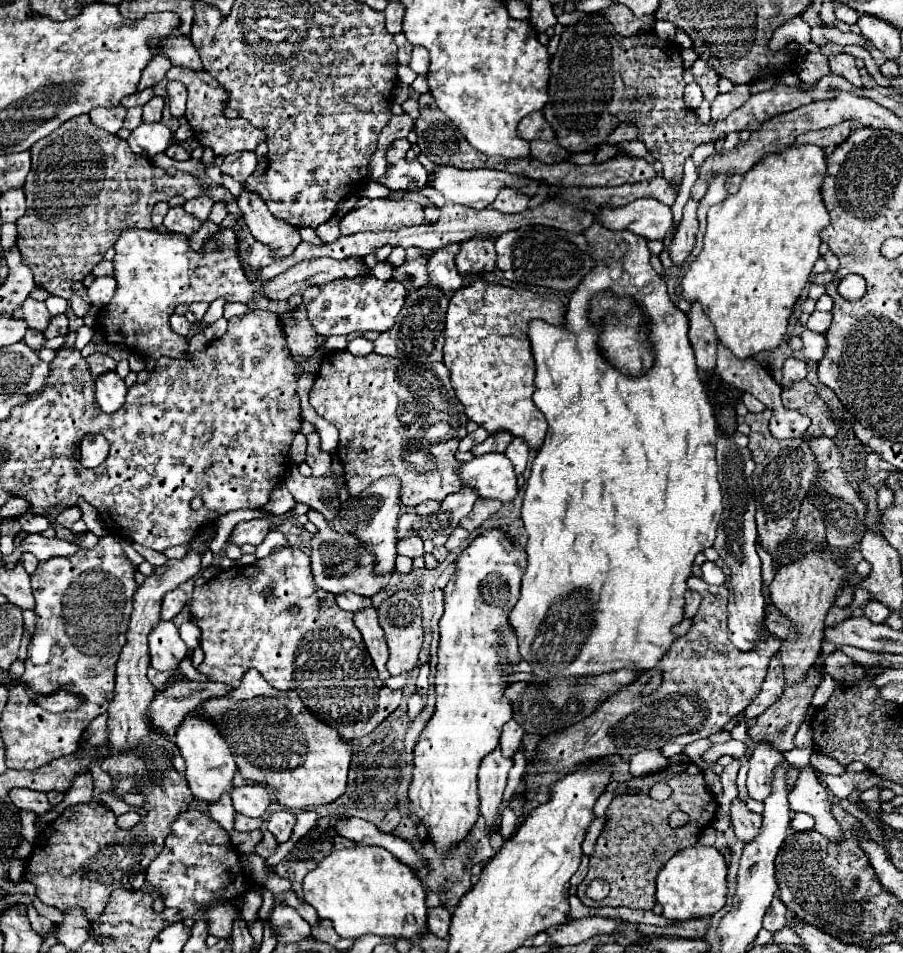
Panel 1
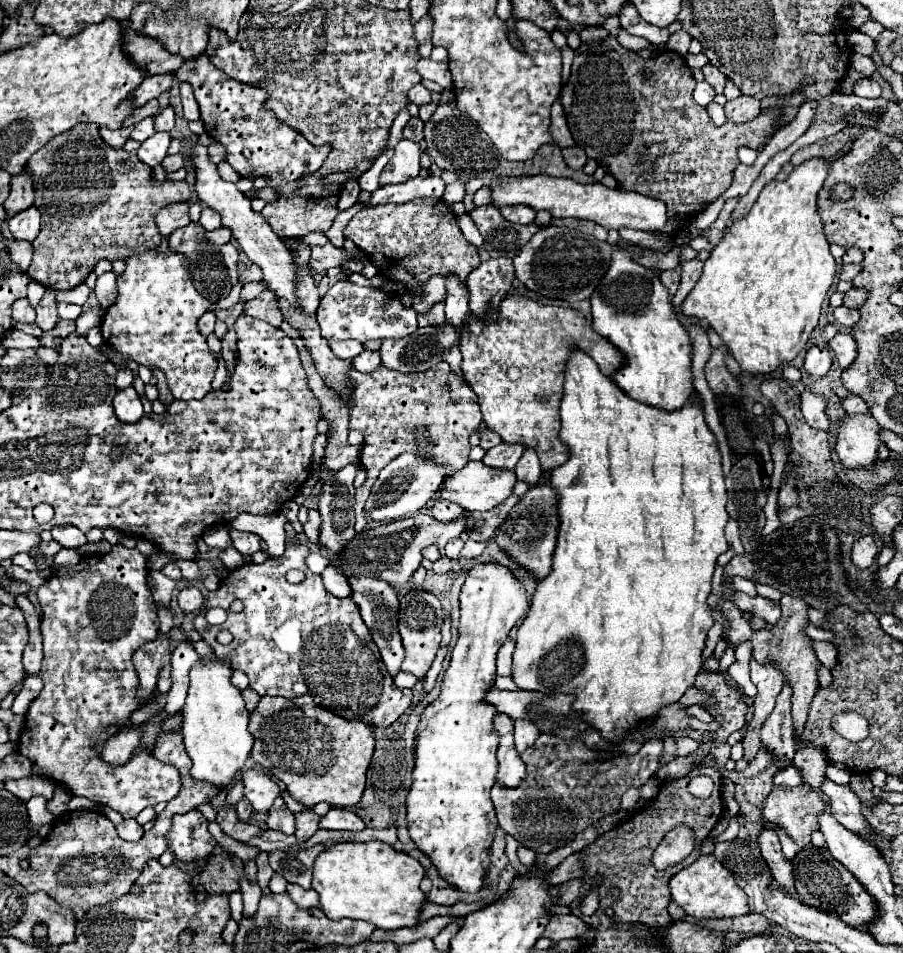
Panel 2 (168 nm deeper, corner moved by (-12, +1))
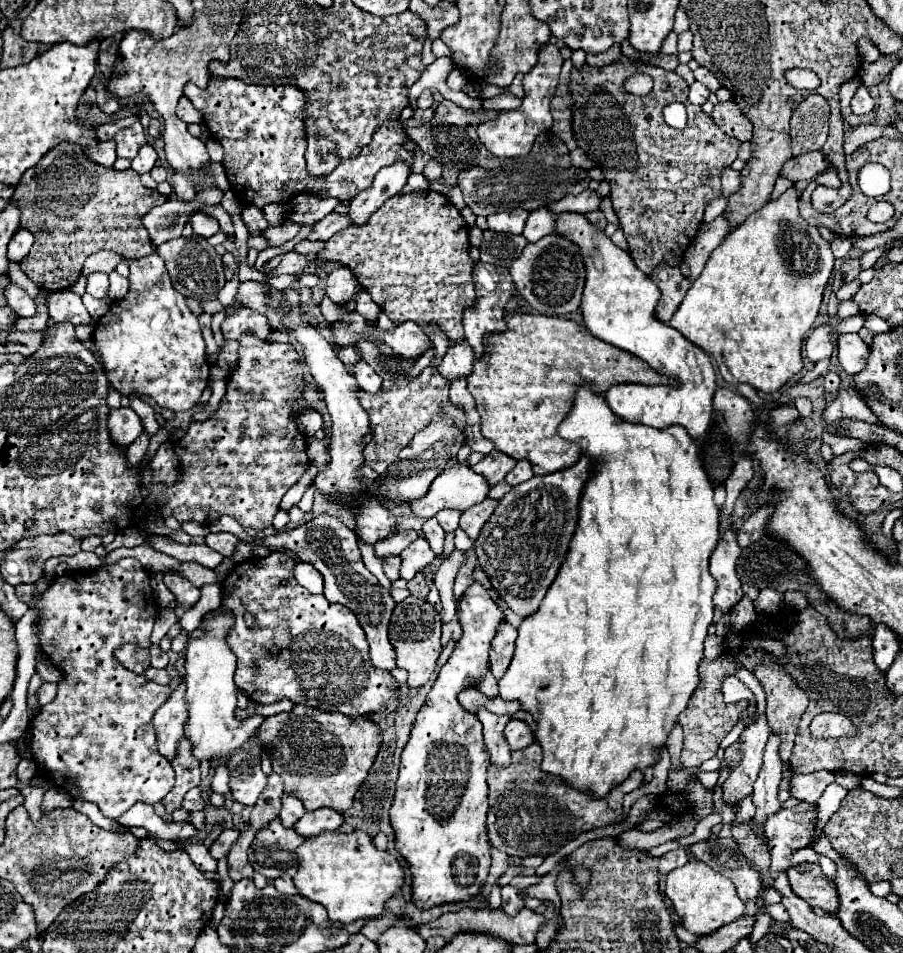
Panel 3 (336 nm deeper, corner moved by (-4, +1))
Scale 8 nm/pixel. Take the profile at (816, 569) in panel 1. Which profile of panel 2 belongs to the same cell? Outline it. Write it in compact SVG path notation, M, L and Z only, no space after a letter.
M782 596L780 600L782 606L782 618L778 620L778 624L770 630L750 630L750 642L754 648L754 658L758 662L776 662L778 668L784 672L784 678L790 682L792 686L792 720L794 720L794 730L798 734L802 734L806 718L808 718L808 710L812 704L812 698L818 690L818 668L820 668L820 660L812 648L812 638L804 632L808 626L808 610L810 606L806 602L802 602L802 598L794 598L794 596Z

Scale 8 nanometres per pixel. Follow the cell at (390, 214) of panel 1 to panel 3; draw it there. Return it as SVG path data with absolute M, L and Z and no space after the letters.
M422 190L412 194L398 194L390 198L380 210L372 214L364 226L348 226L336 232L316 254L316 266L324 262L338 262L352 270L362 290L386 312L394 324L414 322L418 326L436 324L450 342L464 340L462 316L466 308L474 306L476 292L472 282L472 258L468 254L468 224L462 214L450 204L450 200L434 190Z

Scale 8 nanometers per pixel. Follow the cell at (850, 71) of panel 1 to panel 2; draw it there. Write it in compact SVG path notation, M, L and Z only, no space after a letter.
M860 78L854 84L854 94L864 98L878 98L880 96L880 84L874 78Z

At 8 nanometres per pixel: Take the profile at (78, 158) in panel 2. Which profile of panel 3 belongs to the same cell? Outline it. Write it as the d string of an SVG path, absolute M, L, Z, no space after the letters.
M62 142L34 168L26 170L12 196L12 202L22 212L20 228L34 234L34 246L20 266L28 278L48 292L70 288L78 280L84 260L100 250L112 250L124 258L142 258L154 252L142 218L152 206L168 198L140 194L140 180L132 170L116 172L104 166L84 170L84 162L88 158L80 146Z

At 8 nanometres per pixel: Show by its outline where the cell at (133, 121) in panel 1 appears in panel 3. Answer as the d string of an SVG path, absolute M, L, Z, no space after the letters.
M136 122L130 128L124 128L124 130L116 132L114 142L116 142L116 154L118 154L118 158L132 160L138 154L138 150L146 144L146 134L144 134L142 124Z

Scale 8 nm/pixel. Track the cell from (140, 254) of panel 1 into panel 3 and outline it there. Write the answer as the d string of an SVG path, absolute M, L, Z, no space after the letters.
M156 252L132 260L128 280L130 280L128 294L122 300L112 302L110 310L96 322L96 330L92 336L106 378L110 386L118 390L122 396L132 396L132 394L148 396L160 408L168 408L174 412L190 410L200 400L210 380L210 366L206 362L206 348L200 334L198 318L186 306L186 298L172 288L166 266Z

